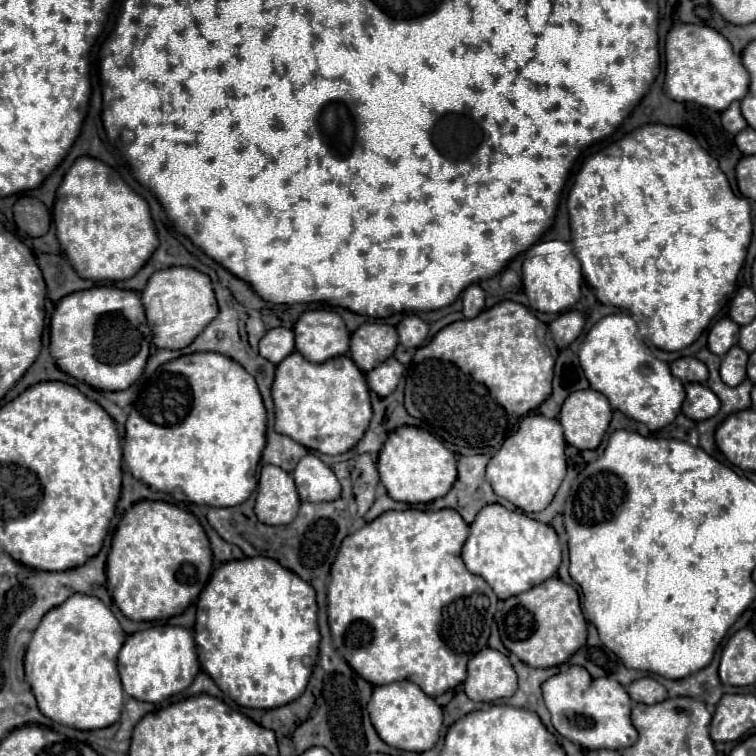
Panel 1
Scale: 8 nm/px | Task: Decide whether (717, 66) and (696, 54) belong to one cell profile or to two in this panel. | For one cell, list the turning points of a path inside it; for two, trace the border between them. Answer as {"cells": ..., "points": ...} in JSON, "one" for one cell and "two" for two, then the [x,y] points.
{"cells":"one","points":[[704,66]]}

